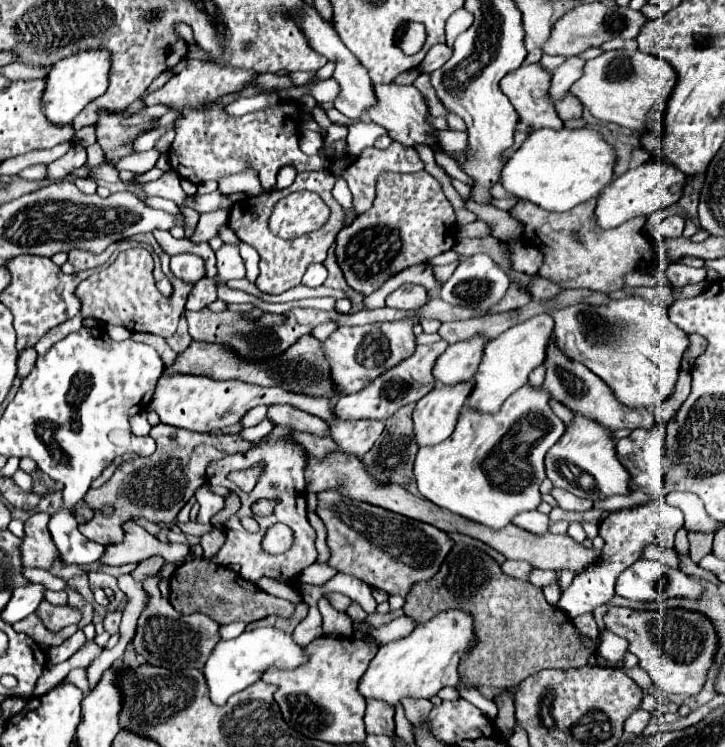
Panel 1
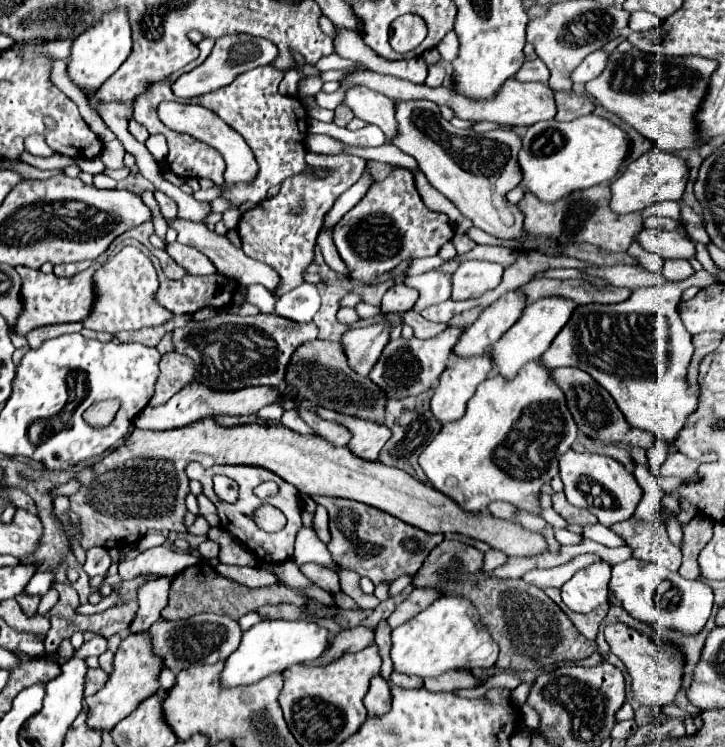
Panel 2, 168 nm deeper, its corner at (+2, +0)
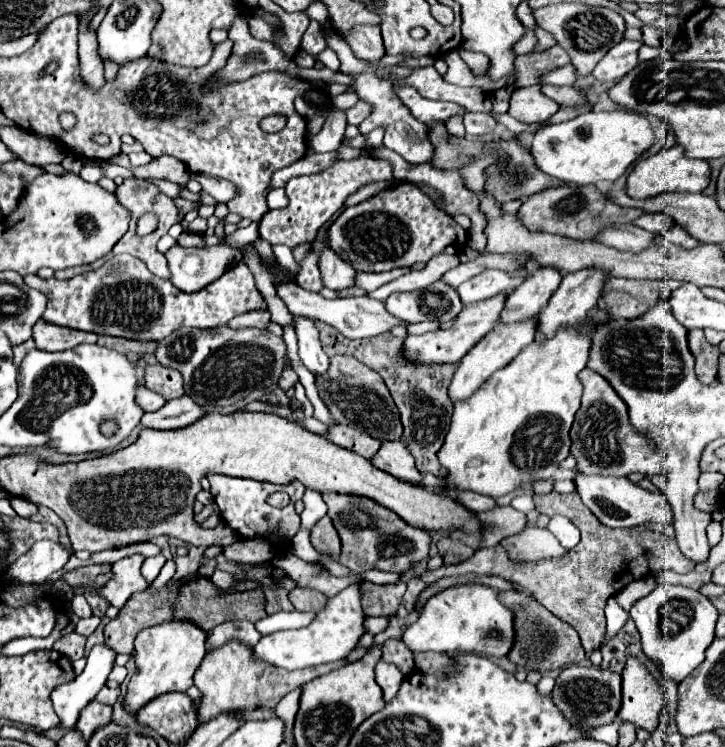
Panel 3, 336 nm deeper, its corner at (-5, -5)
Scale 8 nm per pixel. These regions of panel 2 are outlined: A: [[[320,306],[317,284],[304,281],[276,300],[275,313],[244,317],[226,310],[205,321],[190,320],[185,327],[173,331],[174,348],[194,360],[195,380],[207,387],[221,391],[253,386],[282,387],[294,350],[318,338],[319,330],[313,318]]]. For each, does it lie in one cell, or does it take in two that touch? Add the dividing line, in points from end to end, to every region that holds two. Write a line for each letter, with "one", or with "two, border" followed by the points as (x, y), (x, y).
A: two, border (275, 313), (297, 322), (312, 321)

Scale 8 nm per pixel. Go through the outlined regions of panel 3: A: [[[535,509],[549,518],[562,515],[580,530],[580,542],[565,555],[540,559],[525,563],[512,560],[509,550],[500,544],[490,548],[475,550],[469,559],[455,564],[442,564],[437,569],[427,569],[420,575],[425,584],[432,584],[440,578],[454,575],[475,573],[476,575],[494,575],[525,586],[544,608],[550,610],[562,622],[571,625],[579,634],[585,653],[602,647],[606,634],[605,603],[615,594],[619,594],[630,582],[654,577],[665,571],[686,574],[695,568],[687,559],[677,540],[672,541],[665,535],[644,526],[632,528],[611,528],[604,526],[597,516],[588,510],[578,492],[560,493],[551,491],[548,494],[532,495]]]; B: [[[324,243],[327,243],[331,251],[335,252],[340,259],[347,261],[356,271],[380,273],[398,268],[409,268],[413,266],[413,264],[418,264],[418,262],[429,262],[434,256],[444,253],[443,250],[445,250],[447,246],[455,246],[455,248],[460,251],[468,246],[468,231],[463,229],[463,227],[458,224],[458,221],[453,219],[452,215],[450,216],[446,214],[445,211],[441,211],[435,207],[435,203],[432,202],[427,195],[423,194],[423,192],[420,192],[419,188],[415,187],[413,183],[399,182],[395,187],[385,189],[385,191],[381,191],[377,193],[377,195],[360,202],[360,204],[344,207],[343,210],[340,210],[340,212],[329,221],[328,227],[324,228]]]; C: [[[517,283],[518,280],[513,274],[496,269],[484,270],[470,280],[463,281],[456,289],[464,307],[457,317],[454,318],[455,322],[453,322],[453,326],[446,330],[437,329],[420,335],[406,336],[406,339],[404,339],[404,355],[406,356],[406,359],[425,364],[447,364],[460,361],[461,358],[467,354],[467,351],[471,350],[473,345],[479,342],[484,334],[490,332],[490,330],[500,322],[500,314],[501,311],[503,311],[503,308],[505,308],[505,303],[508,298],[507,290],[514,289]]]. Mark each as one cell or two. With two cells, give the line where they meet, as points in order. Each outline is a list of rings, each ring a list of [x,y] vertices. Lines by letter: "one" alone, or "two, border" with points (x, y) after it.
A: one
B: one
C: two, border (506, 292), (502, 291), (490, 298), (480, 299), (464, 305)

